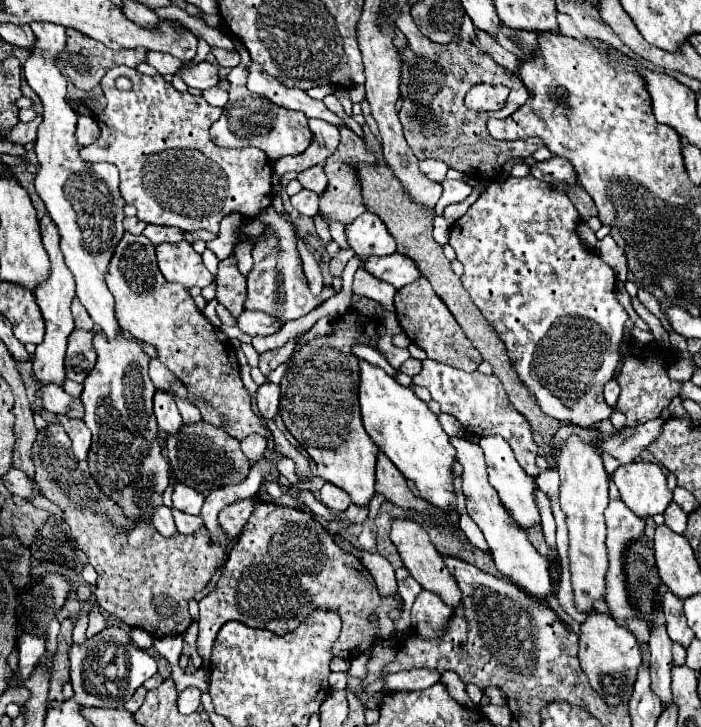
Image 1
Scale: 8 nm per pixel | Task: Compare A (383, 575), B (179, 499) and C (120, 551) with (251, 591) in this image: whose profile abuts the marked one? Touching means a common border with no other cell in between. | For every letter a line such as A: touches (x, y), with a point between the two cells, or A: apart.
A: touches (375, 582)
B: apart
C: touches (248, 517)

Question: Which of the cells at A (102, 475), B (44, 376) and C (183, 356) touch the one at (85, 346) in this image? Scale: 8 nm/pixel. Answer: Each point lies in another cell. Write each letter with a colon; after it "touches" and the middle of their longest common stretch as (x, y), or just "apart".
A: touches (96, 357)
B: touches (65, 354)
C: apart

